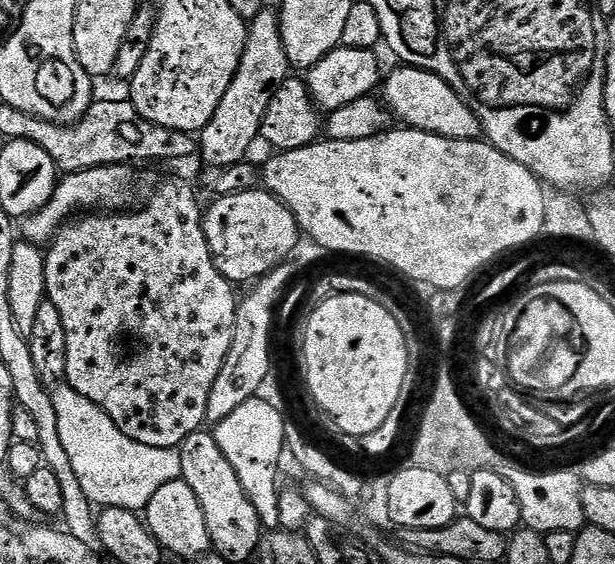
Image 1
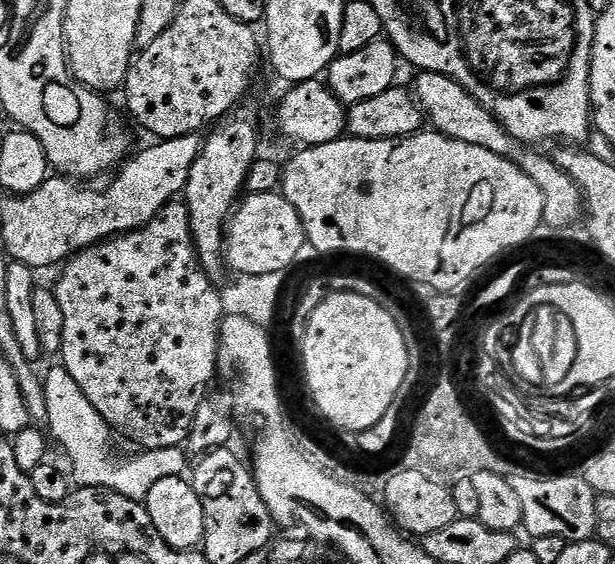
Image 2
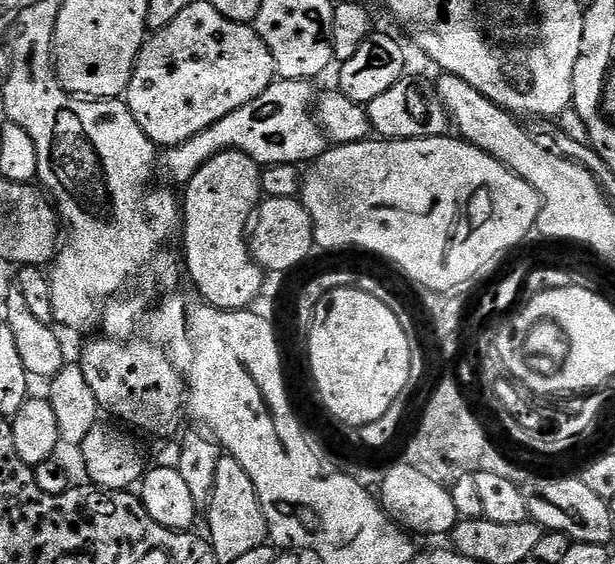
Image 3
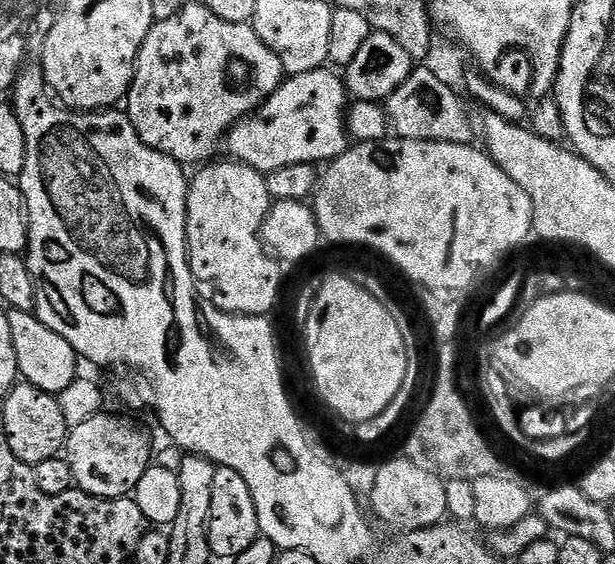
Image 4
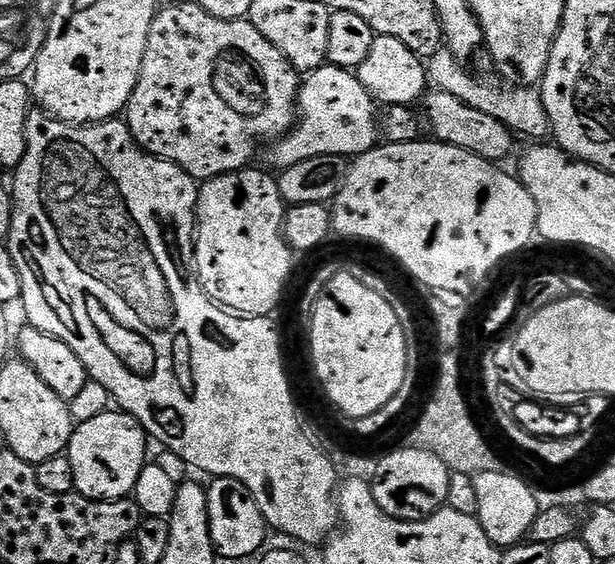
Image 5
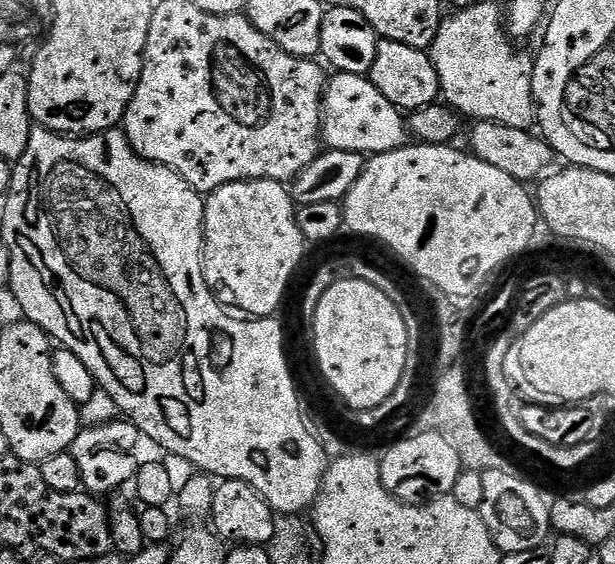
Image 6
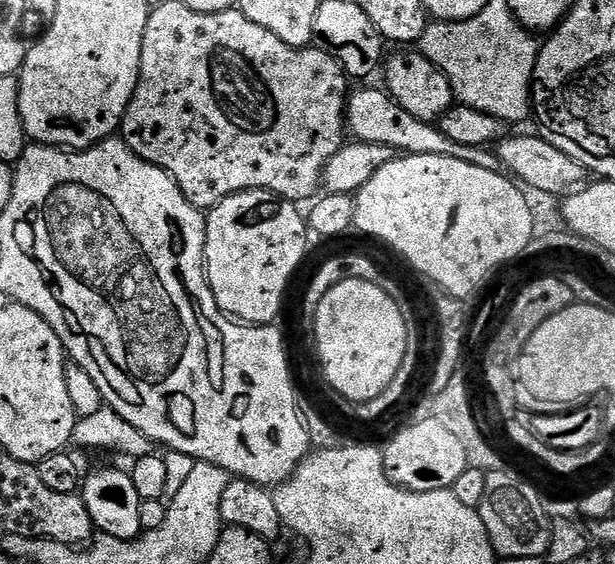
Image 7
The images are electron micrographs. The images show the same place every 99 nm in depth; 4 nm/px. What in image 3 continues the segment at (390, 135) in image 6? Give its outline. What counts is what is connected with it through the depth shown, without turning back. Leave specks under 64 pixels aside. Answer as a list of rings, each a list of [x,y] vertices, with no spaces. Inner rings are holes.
[[[273,80],[271,86],[262,90],[254,102],[238,106],[234,114],[218,118],[214,126],[206,126],[194,138],[182,142],[173,148],[163,149],[158,164],[164,172],[179,186],[186,186],[210,158],[223,152],[244,152],[261,166],[269,164],[307,165],[316,160],[326,150],[324,132],[318,126],[314,115],[314,87],[310,80]]]

